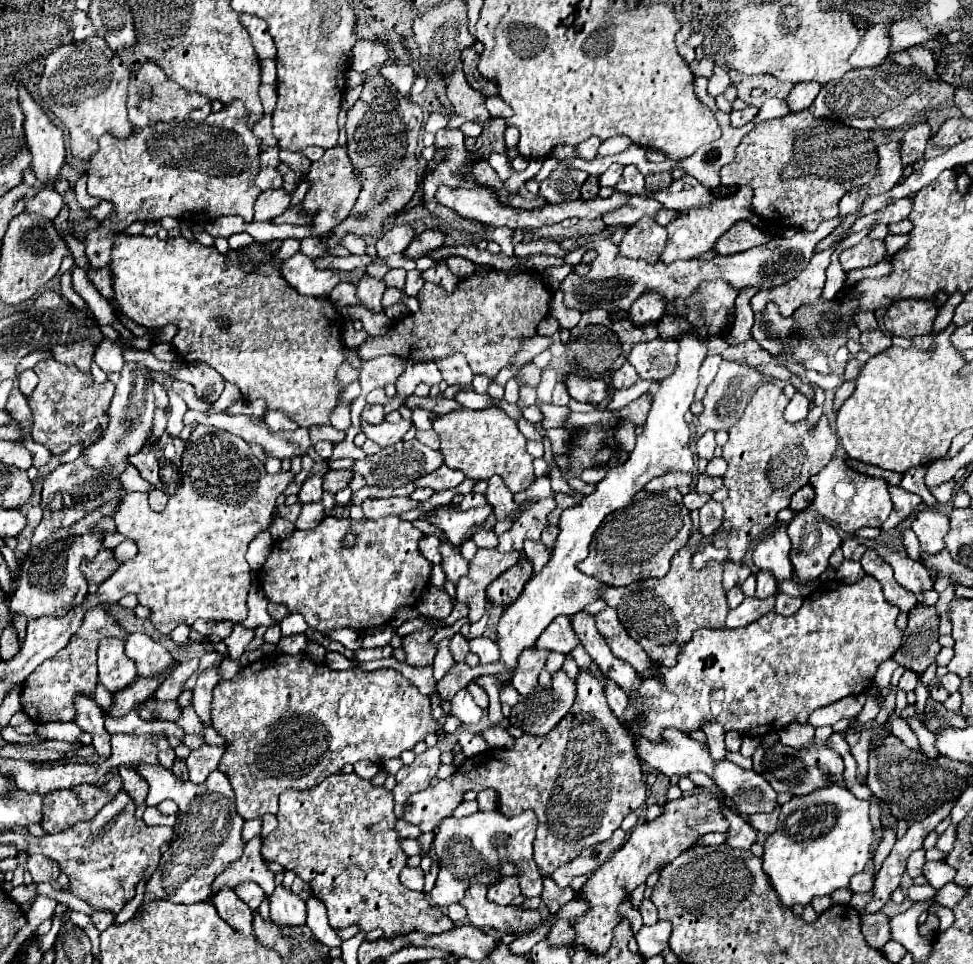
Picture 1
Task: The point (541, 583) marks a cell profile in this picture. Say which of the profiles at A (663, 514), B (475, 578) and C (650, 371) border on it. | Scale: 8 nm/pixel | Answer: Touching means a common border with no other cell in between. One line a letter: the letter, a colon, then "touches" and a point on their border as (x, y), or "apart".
A: touches (592, 538)
B: apart
C: touches (676, 362)

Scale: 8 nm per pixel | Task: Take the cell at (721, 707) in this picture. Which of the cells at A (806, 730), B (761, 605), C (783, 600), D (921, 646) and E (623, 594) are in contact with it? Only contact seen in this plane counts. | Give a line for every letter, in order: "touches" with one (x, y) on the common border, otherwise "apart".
A: touches (792, 722)
B: touches (750, 622)
C: touches (793, 613)
D: touches (899, 645)
E: touches (687, 642)

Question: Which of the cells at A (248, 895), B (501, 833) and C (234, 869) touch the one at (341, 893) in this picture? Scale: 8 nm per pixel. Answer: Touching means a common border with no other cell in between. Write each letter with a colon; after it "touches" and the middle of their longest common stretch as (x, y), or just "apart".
A: apart
B: touches (432, 903)
C: touches (261, 853)

